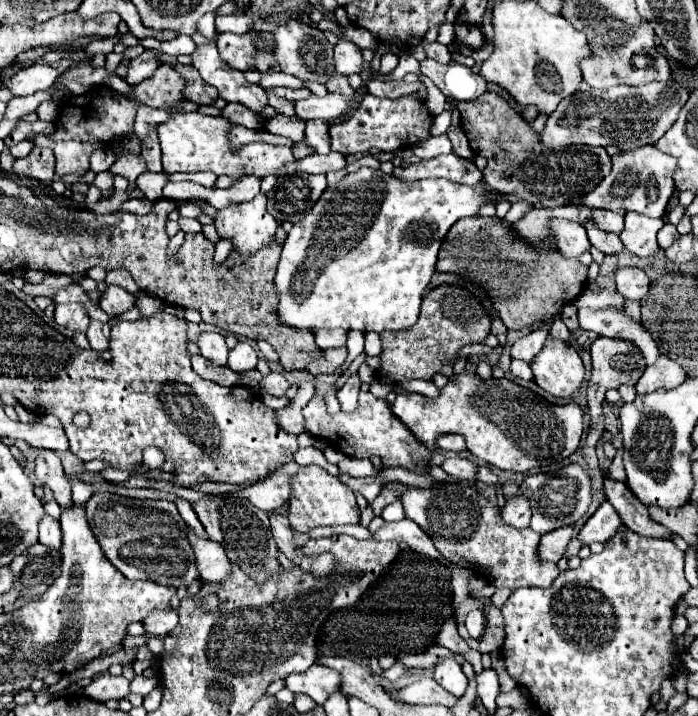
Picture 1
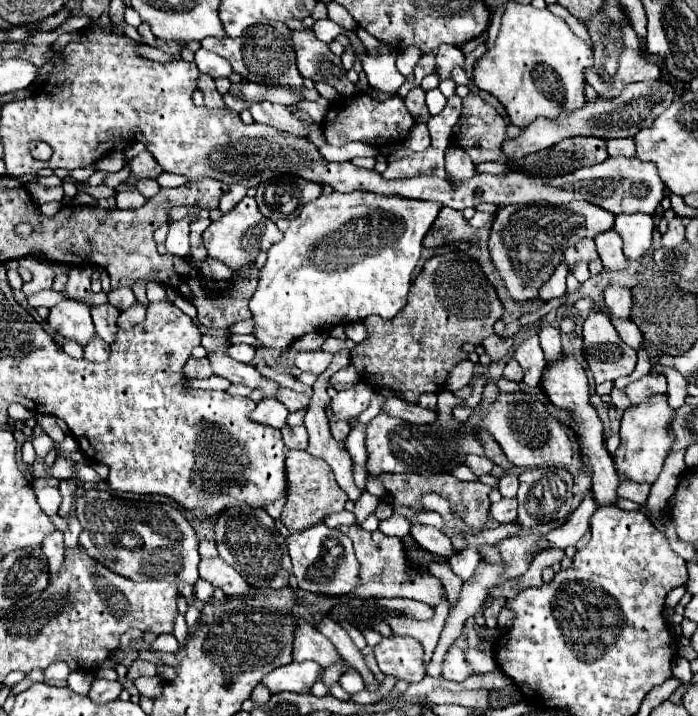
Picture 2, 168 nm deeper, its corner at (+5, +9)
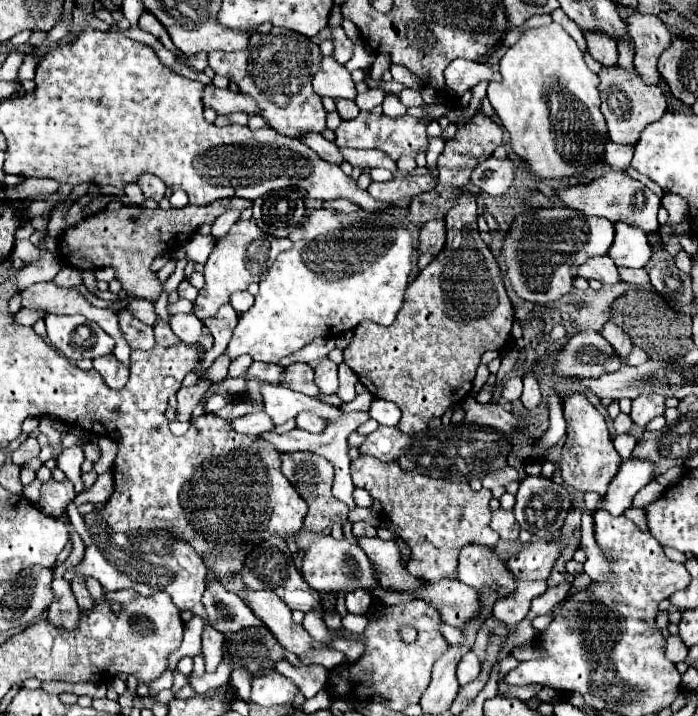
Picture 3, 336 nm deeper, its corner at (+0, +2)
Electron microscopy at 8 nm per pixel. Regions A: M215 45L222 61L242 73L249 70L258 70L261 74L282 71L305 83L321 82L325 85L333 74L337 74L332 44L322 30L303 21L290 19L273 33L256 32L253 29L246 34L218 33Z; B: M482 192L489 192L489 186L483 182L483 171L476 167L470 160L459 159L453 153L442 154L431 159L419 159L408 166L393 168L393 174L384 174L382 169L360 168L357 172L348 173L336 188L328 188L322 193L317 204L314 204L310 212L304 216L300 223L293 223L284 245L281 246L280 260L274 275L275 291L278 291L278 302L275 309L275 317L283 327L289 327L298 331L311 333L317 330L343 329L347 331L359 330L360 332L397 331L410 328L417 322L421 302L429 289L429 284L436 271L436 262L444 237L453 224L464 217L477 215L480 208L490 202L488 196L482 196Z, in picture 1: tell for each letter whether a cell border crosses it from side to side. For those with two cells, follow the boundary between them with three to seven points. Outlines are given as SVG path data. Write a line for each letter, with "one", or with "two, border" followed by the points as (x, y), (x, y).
A: two, border (273, 33), (274, 48), (272, 55), (281, 70)
B: two, border (393, 172), (396, 178), (404, 182), (442, 178), (459, 184), (473, 185), (482, 181)

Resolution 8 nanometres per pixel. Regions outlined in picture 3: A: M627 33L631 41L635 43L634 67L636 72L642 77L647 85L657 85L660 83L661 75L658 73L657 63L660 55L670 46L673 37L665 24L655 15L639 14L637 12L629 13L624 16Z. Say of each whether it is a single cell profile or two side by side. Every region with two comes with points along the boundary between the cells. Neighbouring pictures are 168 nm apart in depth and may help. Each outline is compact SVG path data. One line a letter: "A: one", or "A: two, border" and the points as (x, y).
A: one

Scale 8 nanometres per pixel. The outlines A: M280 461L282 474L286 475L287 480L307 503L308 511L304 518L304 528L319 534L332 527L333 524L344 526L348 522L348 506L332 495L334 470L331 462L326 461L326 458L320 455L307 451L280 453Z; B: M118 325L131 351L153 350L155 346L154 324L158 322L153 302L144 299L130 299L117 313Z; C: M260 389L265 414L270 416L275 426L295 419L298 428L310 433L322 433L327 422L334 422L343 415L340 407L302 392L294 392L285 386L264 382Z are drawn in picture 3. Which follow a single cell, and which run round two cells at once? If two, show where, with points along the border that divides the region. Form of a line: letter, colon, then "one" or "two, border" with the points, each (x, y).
A: one
B: two, border (126, 305), (134, 316), (152, 326)
C: two, border (294, 418), (300, 412), (310, 412), (318, 415), (326, 422)

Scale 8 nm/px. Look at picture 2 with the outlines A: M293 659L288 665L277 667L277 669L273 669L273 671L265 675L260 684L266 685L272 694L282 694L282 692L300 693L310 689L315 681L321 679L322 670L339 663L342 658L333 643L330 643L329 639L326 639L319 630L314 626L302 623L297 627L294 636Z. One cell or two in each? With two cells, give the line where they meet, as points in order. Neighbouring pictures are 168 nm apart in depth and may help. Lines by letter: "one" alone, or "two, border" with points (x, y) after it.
A: two, border (294, 660), (313, 660), (322, 669)

